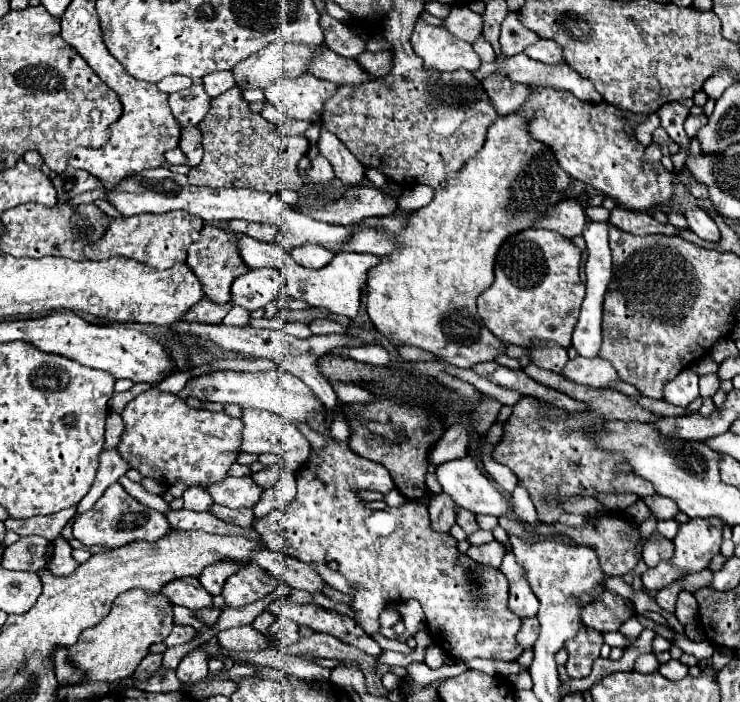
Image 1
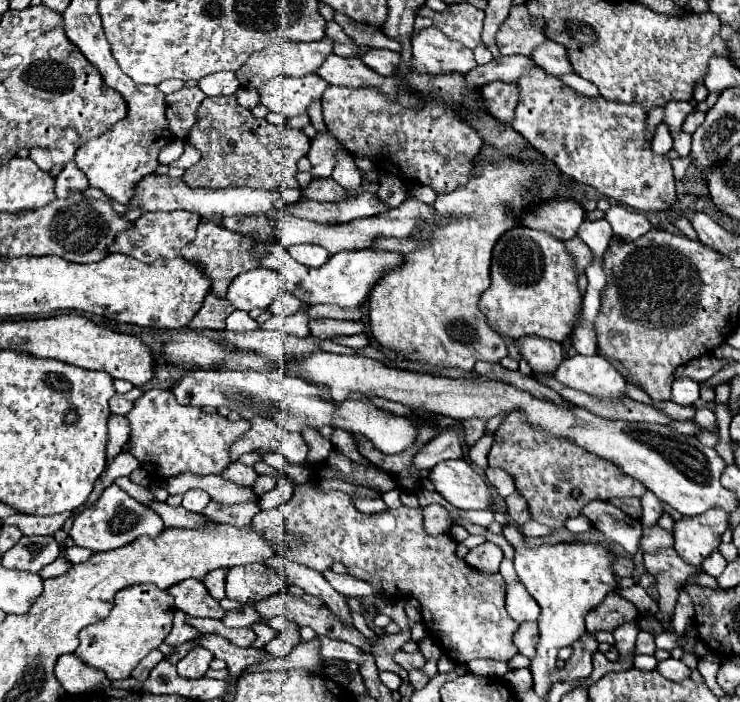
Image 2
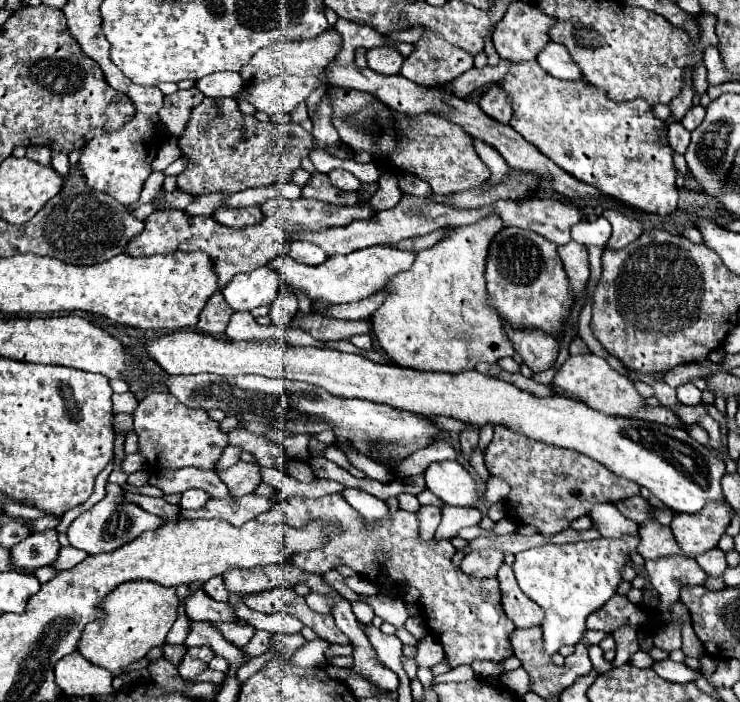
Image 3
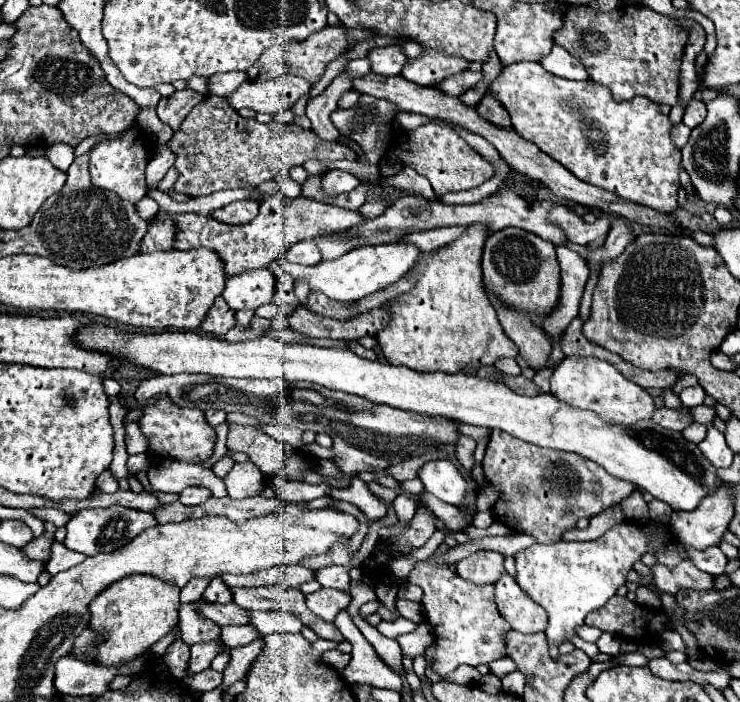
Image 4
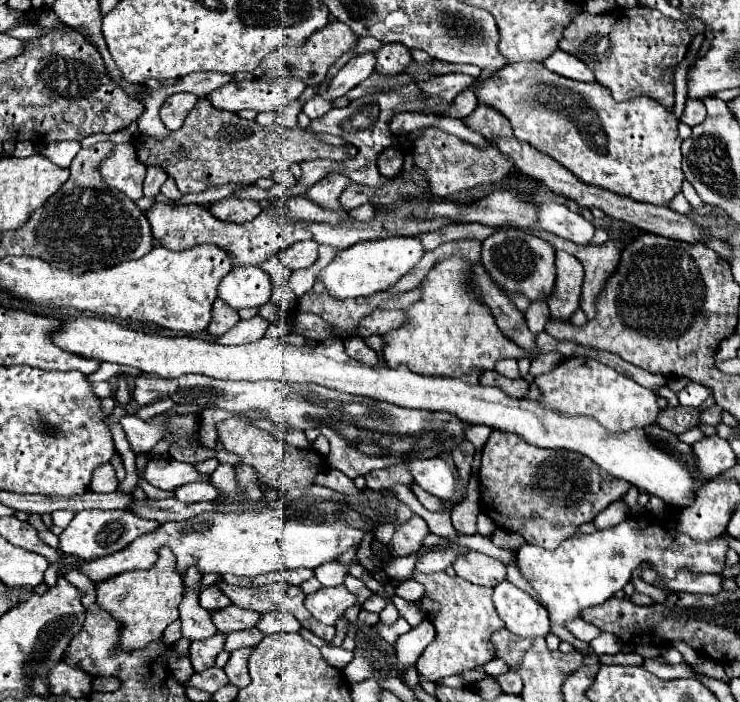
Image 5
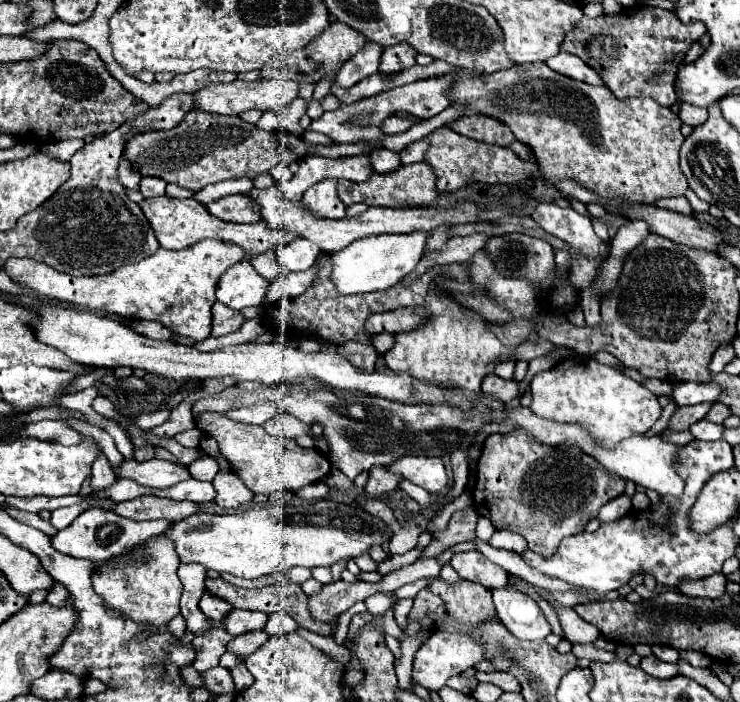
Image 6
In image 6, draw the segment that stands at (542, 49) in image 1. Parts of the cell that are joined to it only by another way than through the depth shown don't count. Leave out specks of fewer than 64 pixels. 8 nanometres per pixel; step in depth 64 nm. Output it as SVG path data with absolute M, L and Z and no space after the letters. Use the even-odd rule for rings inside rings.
M560 52L552 58L546 60L548 68L552 68L554 72L560 72L568 78L574 78L574 80L582 80L586 84L602 84L602 78L588 66L584 64L578 56L574 54L566 54L566 52Z

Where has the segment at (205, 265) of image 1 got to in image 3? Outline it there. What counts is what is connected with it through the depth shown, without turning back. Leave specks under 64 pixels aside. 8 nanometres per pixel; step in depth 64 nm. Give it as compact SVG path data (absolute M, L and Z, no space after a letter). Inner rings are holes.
M276 196L276 198L268 200L262 206L262 212L264 212L264 218L260 224L254 224L254 226L248 226L242 230L226 228L226 226L218 224L212 216L192 216L194 234L188 242L184 242L180 246L180 250L184 250L184 252L196 252L196 250L206 252L214 264L218 284L220 284L220 288L224 288L236 274L266 266L268 260L272 260L276 254L286 252L286 234L292 226L302 226L308 230L332 228L332 226L350 224L352 220L364 220L364 218L374 214L368 200L358 202L354 206L334 206L328 202L306 200L306 198L286 200L284 196Z

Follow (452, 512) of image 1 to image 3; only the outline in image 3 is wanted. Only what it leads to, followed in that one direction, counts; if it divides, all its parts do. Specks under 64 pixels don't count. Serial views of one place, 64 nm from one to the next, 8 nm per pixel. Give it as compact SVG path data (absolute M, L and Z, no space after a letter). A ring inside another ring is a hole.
M422 506L418 510L418 518L420 518L420 538L432 540L434 532L442 520L442 510L438 506Z

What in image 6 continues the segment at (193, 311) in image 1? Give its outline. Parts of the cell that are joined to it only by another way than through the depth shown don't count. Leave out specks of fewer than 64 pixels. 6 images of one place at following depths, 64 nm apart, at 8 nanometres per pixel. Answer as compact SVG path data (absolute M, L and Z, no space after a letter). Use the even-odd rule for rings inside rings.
M214 302L212 306L212 336L224 336L240 328L240 324L246 320L240 312L232 308L224 308L224 304Z

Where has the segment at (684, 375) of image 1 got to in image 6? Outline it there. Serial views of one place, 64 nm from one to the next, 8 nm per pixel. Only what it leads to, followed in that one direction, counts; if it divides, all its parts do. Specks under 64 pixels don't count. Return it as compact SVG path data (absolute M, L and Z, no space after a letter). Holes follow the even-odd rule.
M682 382L674 388L672 398L678 406L694 406L700 402L716 402L720 394L718 384L700 384L700 382Z

